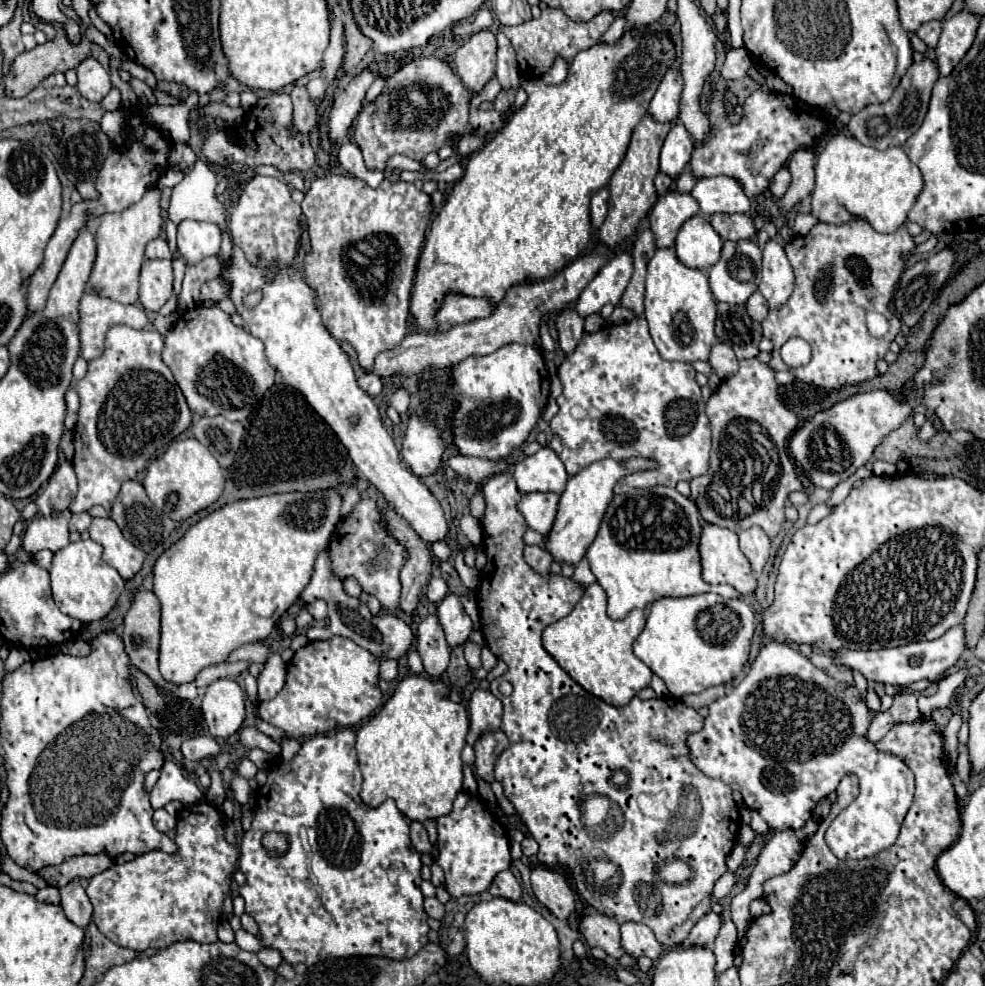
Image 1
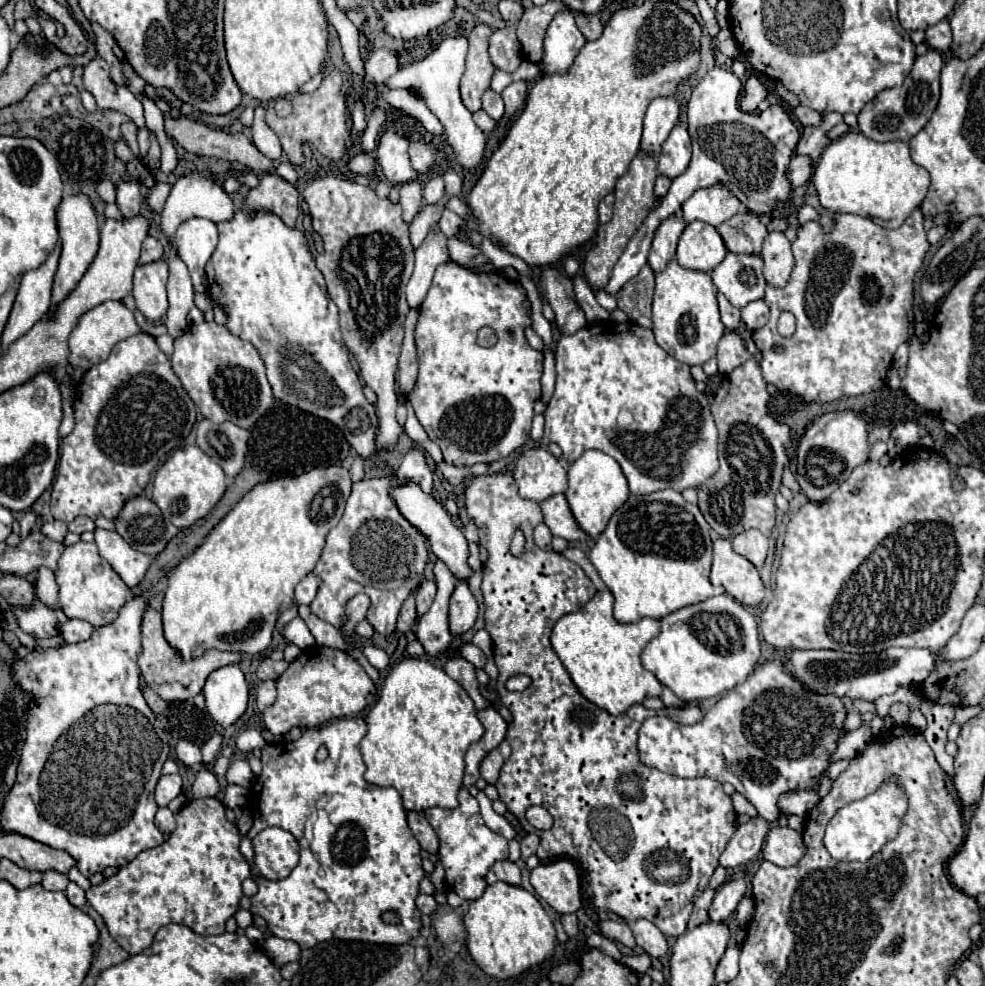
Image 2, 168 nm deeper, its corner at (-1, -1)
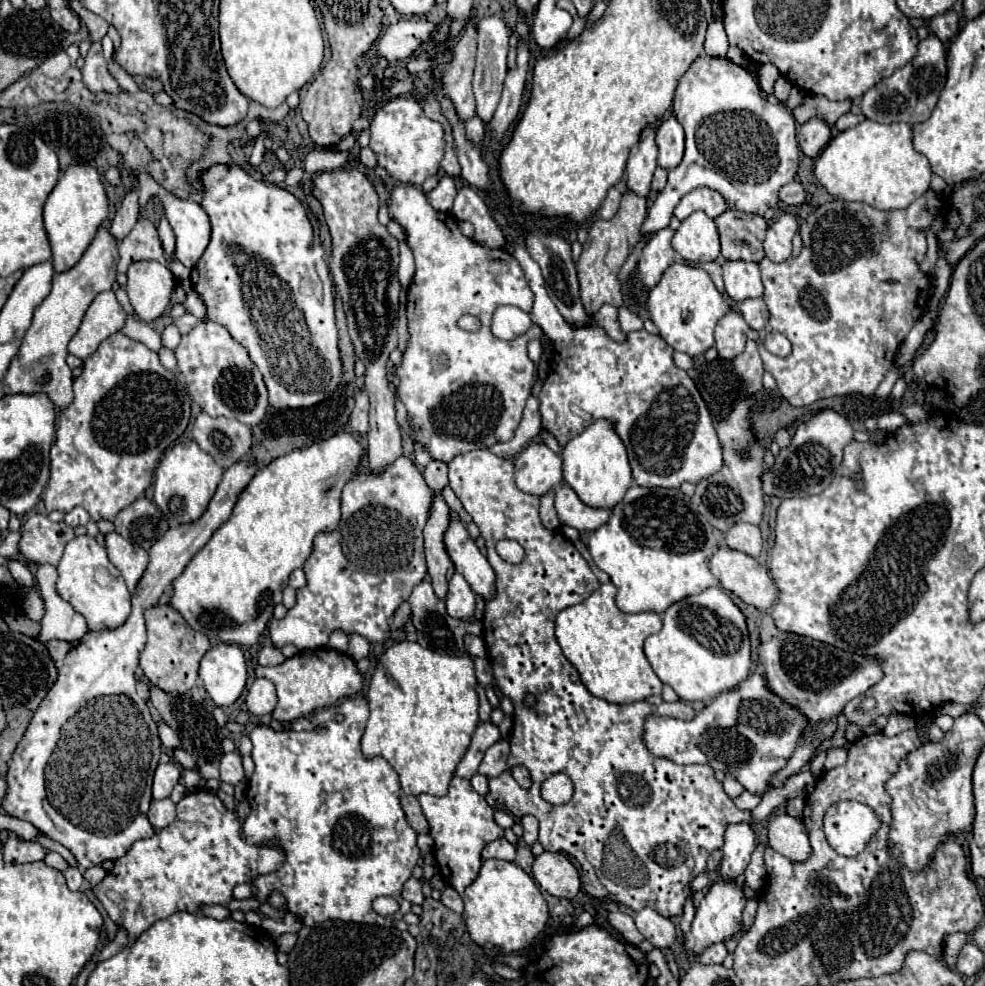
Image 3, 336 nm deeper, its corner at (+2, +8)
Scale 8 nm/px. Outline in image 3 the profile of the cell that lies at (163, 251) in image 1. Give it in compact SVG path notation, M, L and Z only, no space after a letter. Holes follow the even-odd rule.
M137 220L133 230L119 244L117 272L125 272L131 262L137 260L159 260L165 262L157 228L149 220Z

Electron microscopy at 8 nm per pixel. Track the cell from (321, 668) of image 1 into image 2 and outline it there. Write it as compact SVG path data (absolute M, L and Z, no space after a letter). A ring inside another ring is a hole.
M320 645L304 649L276 679L276 687L276 703L262 711L264 725L274 735L284 735L292 727L310 729L320 727L330 719L354 717L376 701L376 685L362 665L346 651Z

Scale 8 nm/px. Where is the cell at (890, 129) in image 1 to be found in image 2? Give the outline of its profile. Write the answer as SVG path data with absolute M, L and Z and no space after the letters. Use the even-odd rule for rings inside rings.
M928 49L926 55L916 57L916 63L908 77L904 79L902 87L884 89L878 97L858 113L858 127L860 131L872 141L910 141L932 117L938 97L940 97L940 69L942 69L942 55L934 49Z

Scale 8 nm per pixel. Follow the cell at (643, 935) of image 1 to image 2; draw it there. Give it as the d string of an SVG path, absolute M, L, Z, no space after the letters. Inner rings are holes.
M638 919L638 921L634 921L630 927L632 927L632 933L634 933L636 945L642 947L650 957L662 957L662 955L668 951L666 937L664 937L662 931L660 931L656 925L652 925L650 921Z

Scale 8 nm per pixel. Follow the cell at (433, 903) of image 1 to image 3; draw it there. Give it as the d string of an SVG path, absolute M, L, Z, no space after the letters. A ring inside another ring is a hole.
M409 878L405 884L403 884L403 890L401 890L401 896L405 900L409 900L411 904L423 904L423 892L421 892L421 882L417 878Z

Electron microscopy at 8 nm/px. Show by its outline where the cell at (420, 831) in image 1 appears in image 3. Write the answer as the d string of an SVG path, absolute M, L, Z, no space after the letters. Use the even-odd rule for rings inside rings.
M401 794L401 806L403 806L403 812L407 816L407 822L411 824L411 828L419 834L427 834L429 832L429 824L421 812L421 806L419 806L419 800L417 796L407 796L407 794Z

